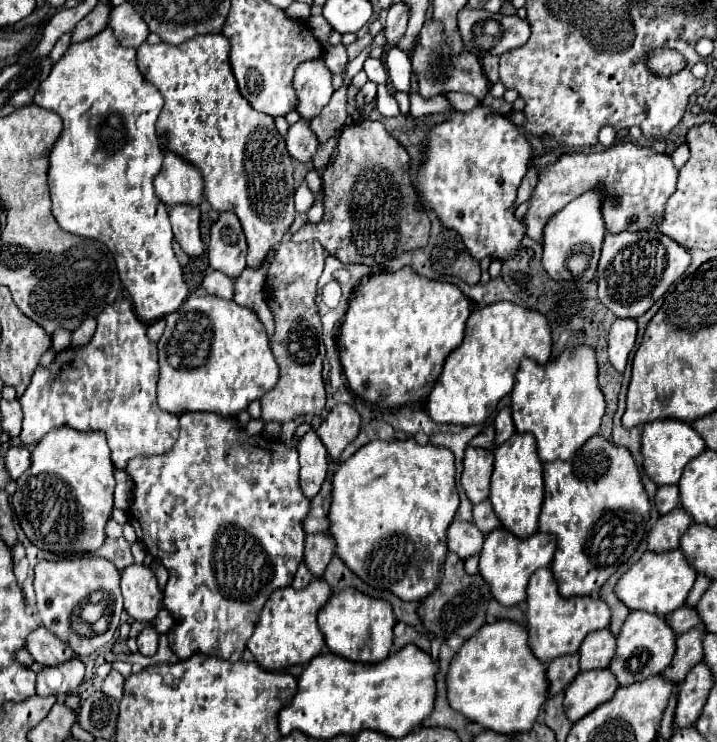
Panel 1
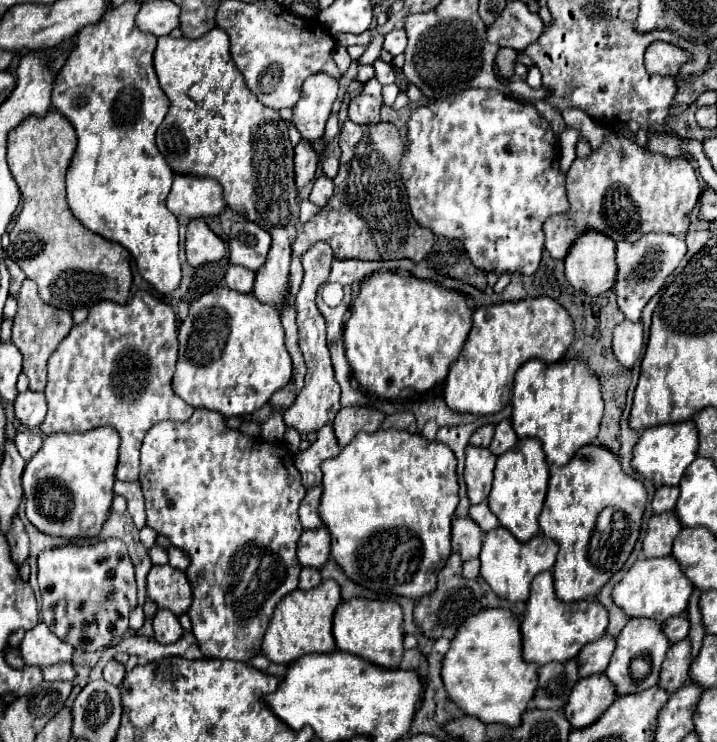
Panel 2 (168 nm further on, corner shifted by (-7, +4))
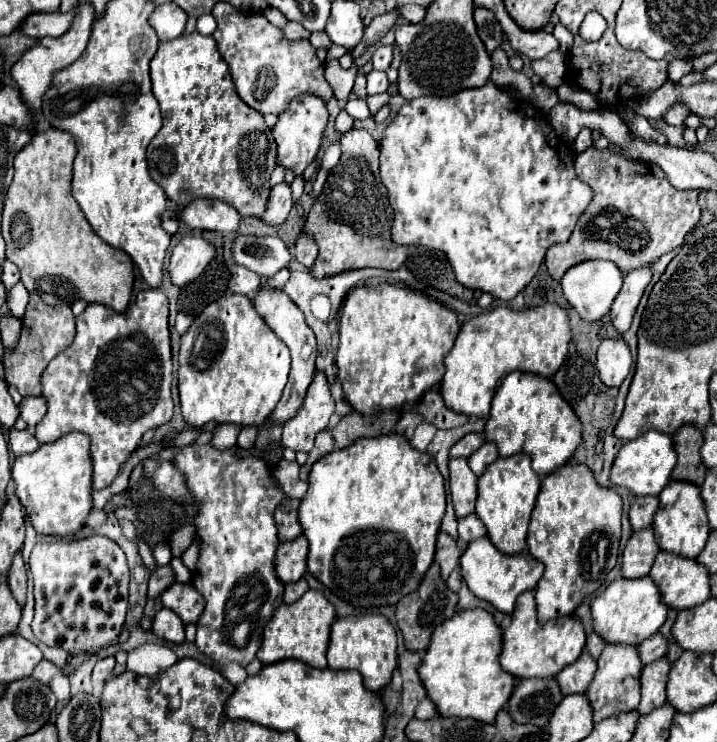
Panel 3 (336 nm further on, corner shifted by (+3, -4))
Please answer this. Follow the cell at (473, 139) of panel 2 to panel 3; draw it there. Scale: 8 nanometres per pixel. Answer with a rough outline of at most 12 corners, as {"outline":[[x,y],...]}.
{"outline":[[412,100],[380,140],[398,244],[500,300],[592,192],[530,102]]}

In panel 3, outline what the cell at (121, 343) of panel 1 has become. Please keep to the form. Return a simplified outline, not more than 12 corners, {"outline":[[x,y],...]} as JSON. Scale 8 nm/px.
{"outline":[[168,300],[88,304],[42,374],[40,444],[114,482],[174,402]]}

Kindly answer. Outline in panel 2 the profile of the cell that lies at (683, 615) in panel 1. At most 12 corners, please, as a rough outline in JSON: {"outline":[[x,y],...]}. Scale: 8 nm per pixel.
{"outline":[[680,614],[662,624],[662,632],[674,644],[688,636],[690,622]]}

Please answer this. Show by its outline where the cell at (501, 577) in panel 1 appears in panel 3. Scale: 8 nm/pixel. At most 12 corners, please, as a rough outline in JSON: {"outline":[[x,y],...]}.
{"outline":[[486,536],[460,558],[474,596],[512,614],[544,564],[528,550],[510,556]]}

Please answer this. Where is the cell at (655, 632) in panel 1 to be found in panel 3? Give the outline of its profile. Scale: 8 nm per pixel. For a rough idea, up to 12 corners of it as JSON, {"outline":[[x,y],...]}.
{"outline":[[606,644],[588,688],[594,722],[634,710],[642,660]]}

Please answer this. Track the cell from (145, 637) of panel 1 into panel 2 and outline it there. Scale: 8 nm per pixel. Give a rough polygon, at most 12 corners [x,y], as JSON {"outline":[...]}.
{"outline":[[166,608],[154,616],[154,638],[176,642],[182,630],[176,614]]}

